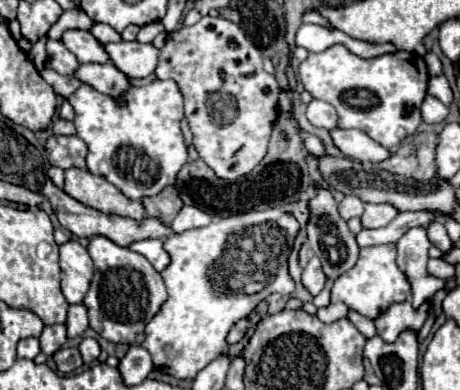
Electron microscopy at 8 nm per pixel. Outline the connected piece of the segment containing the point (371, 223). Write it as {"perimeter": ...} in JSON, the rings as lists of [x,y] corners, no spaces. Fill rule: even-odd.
{"perimeter":[[[365,203],[365,213],[361,215],[361,227],[363,229],[379,229],[391,223],[397,217],[397,209],[391,205],[375,205],[375,203]]]}

